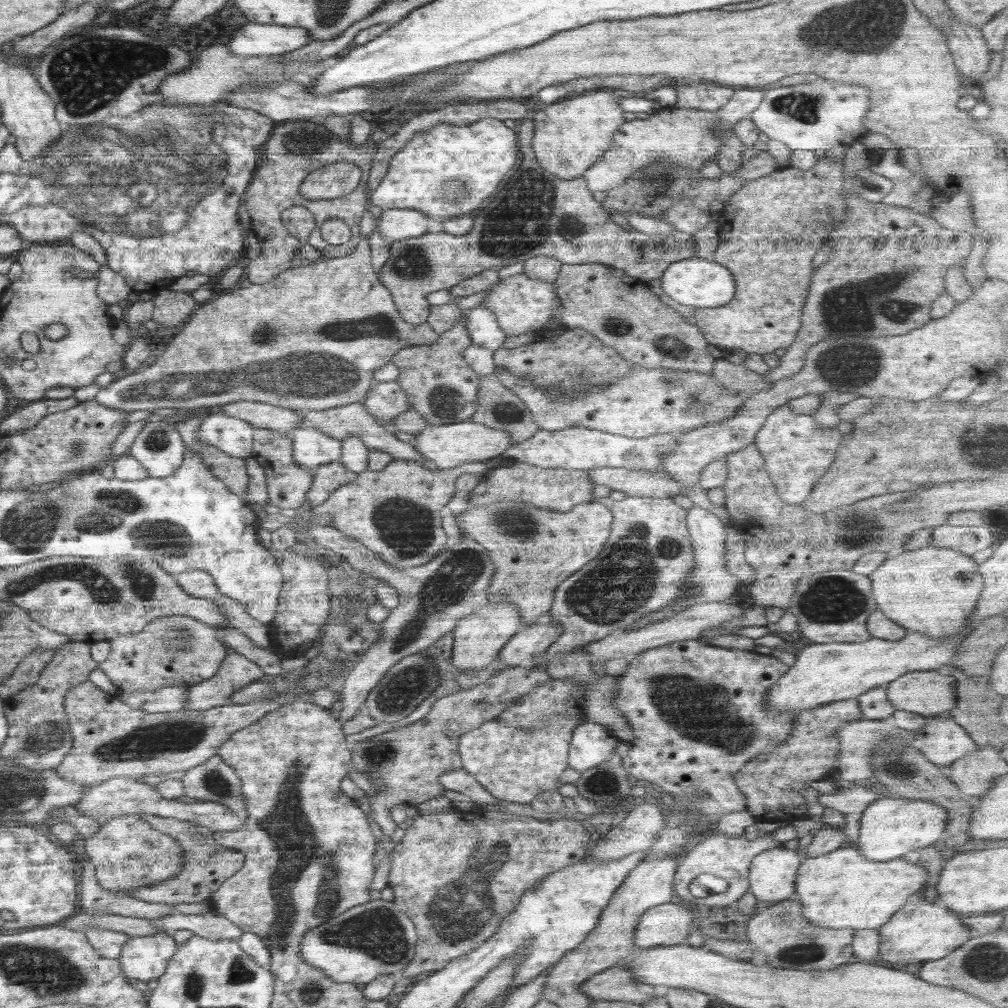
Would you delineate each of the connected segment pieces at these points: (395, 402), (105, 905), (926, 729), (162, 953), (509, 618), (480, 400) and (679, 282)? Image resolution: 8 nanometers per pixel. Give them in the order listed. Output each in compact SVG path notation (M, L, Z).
M395 380L374 383L362 404L378 424L381 424L381 421L393 423L395 416L406 409L412 409L407 394Z
M82 860L80 878L82 911L105 910L110 914L143 919L165 917L175 912L174 905L135 899L120 891L104 890L96 878L95 867L89 861Z
M930 719L930 724L919 728L913 736L920 752L932 764L946 767L951 762L976 751L970 735L952 719Z
M166 932L130 937L118 960L126 977L136 983L142 981L153 984L164 974L176 949L175 940Z
M490 600L484 608L480 608L471 616L463 618L452 631L451 663L460 672L471 672L486 668L494 659L502 647L522 629L519 610L511 602L493 602Z
M494 374L479 378L477 390L477 409L470 418L476 424L484 424L488 428L509 432L511 442L520 443L534 436L539 426L533 421L532 413L526 408L519 396L516 396L500 379Z
M695 257L670 264L660 280L664 292L679 306L688 305L700 309L721 307L728 304L736 292L736 281L730 270L716 262Z

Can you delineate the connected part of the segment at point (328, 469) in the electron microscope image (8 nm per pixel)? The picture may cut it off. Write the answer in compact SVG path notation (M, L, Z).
M339 460L319 464L315 469L312 486L306 492L306 500L313 509L322 504L336 490L352 483L357 474L348 470Z

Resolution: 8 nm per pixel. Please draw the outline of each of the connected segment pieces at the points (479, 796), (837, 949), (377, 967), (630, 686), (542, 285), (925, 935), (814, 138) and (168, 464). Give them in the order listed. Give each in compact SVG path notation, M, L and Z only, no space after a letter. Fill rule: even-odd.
M466 769L444 772L439 776L439 783L448 790L461 792L477 802L482 808L495 811L495 806L499 806L501 800L492 796L476 779L474 774L470 774Z
M796 898L771 903L767 908L752 914L748 920L746 936L756 954L764 954L776 968L794 970L828 970L830 966L846 964L854 956L851 944L854 929L830 929L812 926L802 914L802 905Z
M375 899L350 908L336 918L309 930L301 940L300 958L339 983L368 984L376 977L404 970L415 953L414 923L394 904Z
M691 638L690 640L679 640L664 646L649 648L640 652L639 655L630 657L630 665L622 676L617 676L618 691L614 692L614 708L618 708L618 712L626 718L626 722L631 726L632 741L628 741L631 748L627 756L622 757L624 768L642 780L646 784L658 785L664 791L669 792L672 796L678 799L687 798L693 792L704 792L699 794L699 803L695 804L695 808L704 816L730 814L730 812L744 812L746 809L746 797L734 782L733 775L736 774L747 762L750 762L753 757L762 755L762 753L770 753L776 747L782 745L786 739L791 735L791 729L795 728L794 714L772 714L766 710L764 706L764 695L766 691L772 687L776 681L786 675L790 670L790 665L784 664L781 660L774 658L772 655L763 655L754 652L752 646L749 644L746 648L731 649L716 647L714 645L703 645L699 643L698 639Z
M521 273L506 280L491 281L488 291L490 293L480 305L492 311L499 327L507 336L543 333L544 326L547 326L556 314L561 316L562 306L557 297L556 286L548 281L536 281Z
M908 901L892 916L888 924L877 929L880 937L879 955L884 962L892 964L894 968L906 966L906 964L925 963L926 961L941 959L950 954L954 948L964 944L974 937L969 928L962 924L962 916L950 909L938 908L938 902Z
M830 80L808 82L794 86L778 86L764 90L762 102L750 115L750 120L768 138L779 140L791 150L824 150L848 145L866 134L862 116L868 110L868 90L862 86L844 86Z
M171 421L146 424L128 449L128 454L141 461L152 478L174 474L182 464L186 446Z

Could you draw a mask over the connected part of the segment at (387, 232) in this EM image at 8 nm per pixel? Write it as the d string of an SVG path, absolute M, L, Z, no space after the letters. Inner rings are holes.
M386 210L382 212L381 218L377 222L377 229L385 240L400 242L406 238L414 238L427 233L430 219L426 214L420 214L416 210Z

